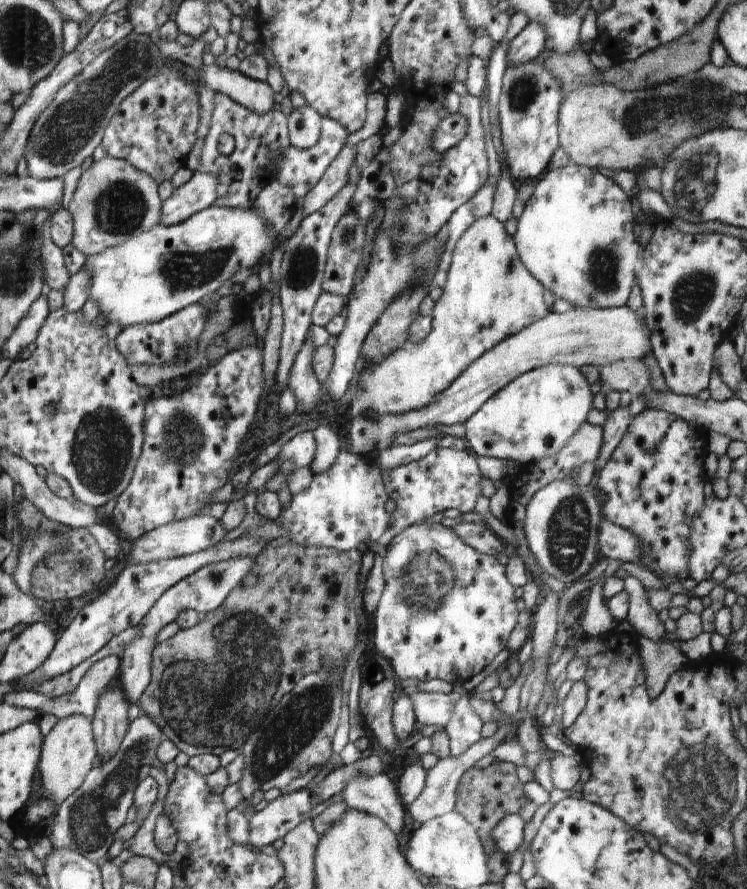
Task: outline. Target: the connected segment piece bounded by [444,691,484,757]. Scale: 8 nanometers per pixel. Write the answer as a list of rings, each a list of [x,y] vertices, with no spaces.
[[[459,691],[455,698],[453,715],[444,727],[449,738],[450,757],[457,757],[470,745],[478,742],[484,724],[472,709],[469,703],[470,697],[466,693]]]

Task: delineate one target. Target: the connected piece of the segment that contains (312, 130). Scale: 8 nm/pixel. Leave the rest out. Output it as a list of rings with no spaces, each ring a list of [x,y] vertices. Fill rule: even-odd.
[[[308,104],[294,109],[287,117],[289,144],[297,149],[312,148],[321,133],[321,118]]]

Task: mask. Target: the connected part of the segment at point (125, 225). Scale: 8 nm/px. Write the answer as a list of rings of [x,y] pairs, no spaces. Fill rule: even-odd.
[[[104,156],[94,161],[82,172],[75,186],[72,198],[66,205],[73,218],[73,239],[71,245],[85,257],[106,252],[111,246],[122,245],[132,237],[149,231],[154,225],[162,222],[162,206],[164,202],[159,194],[158,182],[151,175],[132,166],[127,160]]]

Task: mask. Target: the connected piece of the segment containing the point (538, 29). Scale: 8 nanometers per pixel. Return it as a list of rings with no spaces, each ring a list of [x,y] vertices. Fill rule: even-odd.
[[[528,23],[511,41],[507,48],[508,66],[530,62],[545,50],[547,34],[540,23]]]

